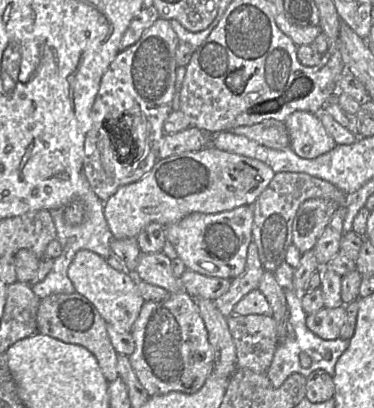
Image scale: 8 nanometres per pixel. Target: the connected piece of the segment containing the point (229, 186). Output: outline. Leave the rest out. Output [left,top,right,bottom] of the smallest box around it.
[104,145,275,238]

